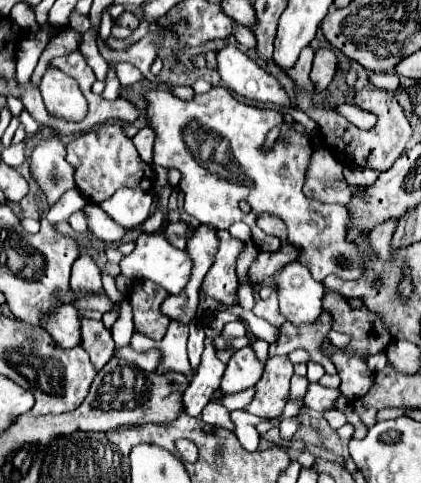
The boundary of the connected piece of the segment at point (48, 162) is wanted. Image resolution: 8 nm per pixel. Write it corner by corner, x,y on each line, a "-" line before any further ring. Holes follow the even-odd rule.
50,136
36,144
30,154
30,174
38,182
42,194
52,206
66,190
74,190
74,168
66,162
64,140
-
56,176
56,180
54,180

